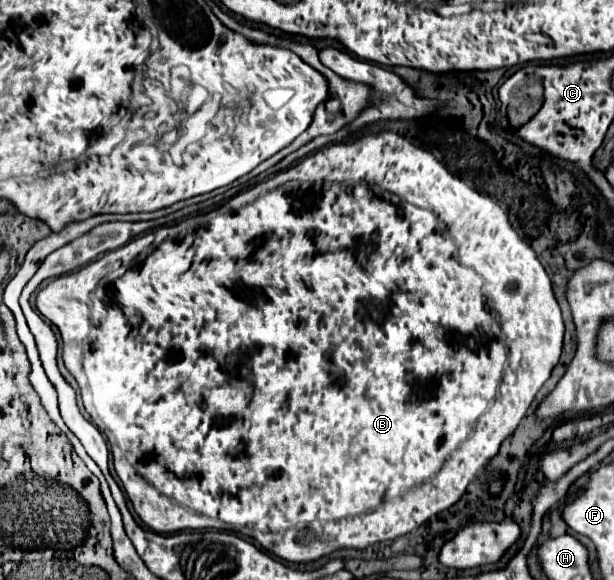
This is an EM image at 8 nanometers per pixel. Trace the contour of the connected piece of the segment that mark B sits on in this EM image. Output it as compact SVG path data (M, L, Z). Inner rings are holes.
M393 132L365 134L363 138L349 142L349 144L331 144L331 146L317 150L317 154L303 158L299 164L273 176L271 180L261 182L255 188L239 194L239 198L233 198L231 202L227 202L219 210L187 218L175 226L163 226L163 228L157 228L153 232L147 232L147 234L131 240L127 246L121 246L113 252L107 252L103 258L93 260L71 274L65 274L65 276L51 280L45 288L39 290L37 308L47 320L51 320L59 328L61 338L63 338L63 360L65 360L67 370L79 382L85 410L89 412L93 424L106 437L113 455L115 472L121 478L121 484L123 484L135 512L151 530L155 530L159 534L173 534L179 530L199 530L199 528L229 530L229 532L239 533L240 536L255 539L262 548L275 554L275 556L279 556L281 560L307 564L307 562L313 562L321 556L331 554L337 548L365 548L365 546L375 544L375 542L393 540L397 536L403 536L403 534L415 530L431 516L451 508L463 496L467 484L489 462L489 458L493 458L497 454L499 444L515 432L517 424L521 422L527 408L531 406L535 394L547 382L547 378L551 376L551 370L559 362L563 334L565 334L561 308L553 296L551 280L545 274L545 268L541 266L535 250L531 248L531 244L527 244L513 230L513 226L507 218L507 212L495 200L477 192L471 183L461 179L456 174L453 176L445 167L443 162L437 161L430 150L413 146L409 140L405 140ZM409 202L421 202L423 208L413 206Z

